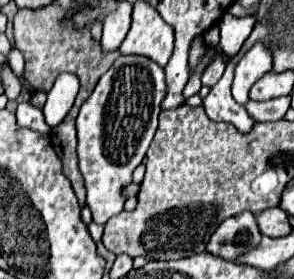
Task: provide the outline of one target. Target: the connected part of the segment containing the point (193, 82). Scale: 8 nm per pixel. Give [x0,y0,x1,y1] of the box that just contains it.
[182,53,210,99]

